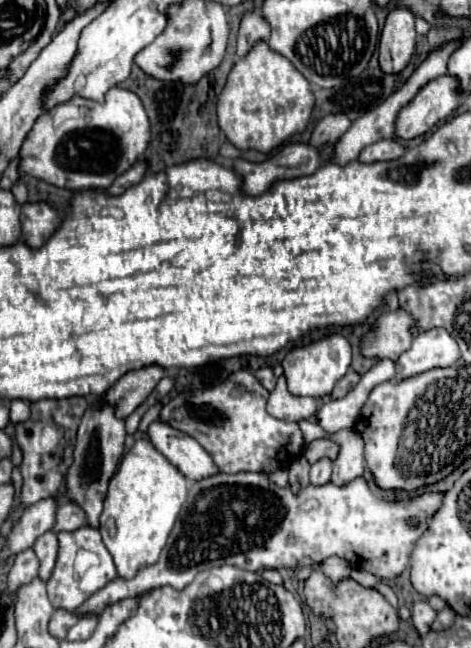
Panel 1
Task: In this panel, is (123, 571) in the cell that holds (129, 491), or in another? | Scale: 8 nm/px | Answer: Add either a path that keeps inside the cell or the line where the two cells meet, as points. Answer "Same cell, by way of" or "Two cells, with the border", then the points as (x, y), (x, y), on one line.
Same cell, by way of (120, 545)

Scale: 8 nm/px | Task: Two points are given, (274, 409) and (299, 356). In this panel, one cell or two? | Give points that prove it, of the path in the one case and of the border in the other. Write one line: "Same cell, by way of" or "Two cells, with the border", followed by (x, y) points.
Two cells, with the border (284, 376), (286, 378), (287, 388), (290, 390), (290, 393), (293, 393), (297, 396), (314, 397), (314, 399), (317, 399), (319, 401)

